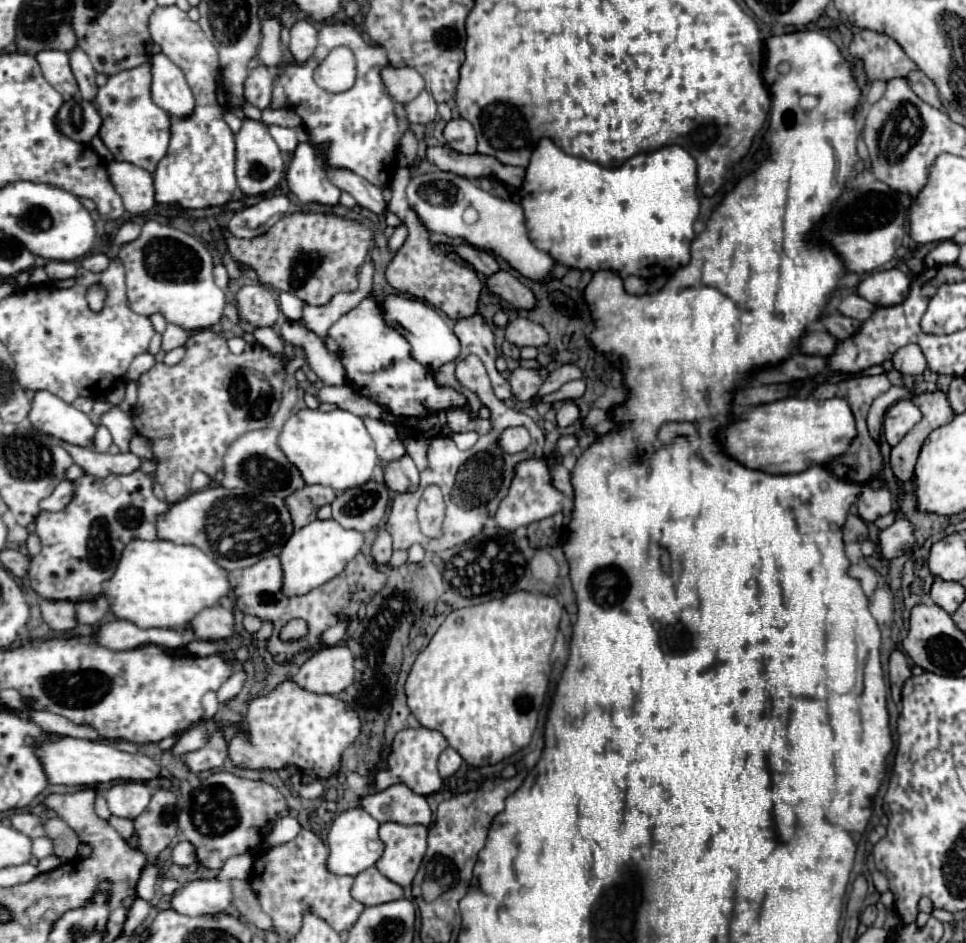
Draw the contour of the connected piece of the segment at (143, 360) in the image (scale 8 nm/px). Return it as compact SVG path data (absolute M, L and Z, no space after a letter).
M149 352L139 354L139 356L131 362L125 380L137 380L137 378L139 378L143 372L147 372L153 364L155 364L155 356L153 356L153 354L149 354Z

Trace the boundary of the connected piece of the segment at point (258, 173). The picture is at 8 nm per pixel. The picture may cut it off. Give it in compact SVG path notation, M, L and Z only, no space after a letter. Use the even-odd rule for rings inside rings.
M245 118L239 134L235 134L235 146L237 146L235 176L237 176L237 184L243 190L243 194L255 196L255 194L263 194L263 192L269 192L271 188L275 188L283 176L285 160L281 156L279 146L271 138L267 126L263 122Z

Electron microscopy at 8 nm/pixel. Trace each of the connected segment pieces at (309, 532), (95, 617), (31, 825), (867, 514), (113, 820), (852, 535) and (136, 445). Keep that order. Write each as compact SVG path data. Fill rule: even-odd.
M313 520L311 524L293 532L289 542L281 552L281 564L285 574L285 594L299 596L307 594L313 588L323 586L325 582L339 576L345 566L361 552L365 534L353 528L343 528L335 520Z
M103 596L103 598L95 598L93 602L77 602L75 610L77 610L77 620L79 622L97 624L109 612L109 600Z
M15 812L11 816L11 824L15 830L21 830L25 834L29 834L31 838L39 838L45 836L43 830L43 820L39 816L35 816L33 812Z
M863 486L863 492L857 500L857 510L865 522L873 522L879 516L889 514L891 508L893 508L893 496L889 490L871 490Z
M111 816L109 818L109 824L123 836L123 838L129 838L133 832L135 832L135 828L133 828L133 822L129 820L129 818L119 818L119 816Z
M849 514L847 522L845 522L845 530L843 530L845 542L847 542L847 544L849 544L849 542L863 542L863 540L867 540L867 536L869 536L867 524L865 524L859 516Z
M133 434L131 438L131 452L137 454L141 460L153 460L153 450L147 438L141 438L139 434Z

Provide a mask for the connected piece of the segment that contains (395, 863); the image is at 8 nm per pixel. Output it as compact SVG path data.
M385 822L379 828L379 838L385 842L385 852L375 864L377 870L403 888L411 886L427 850L427 828Z

